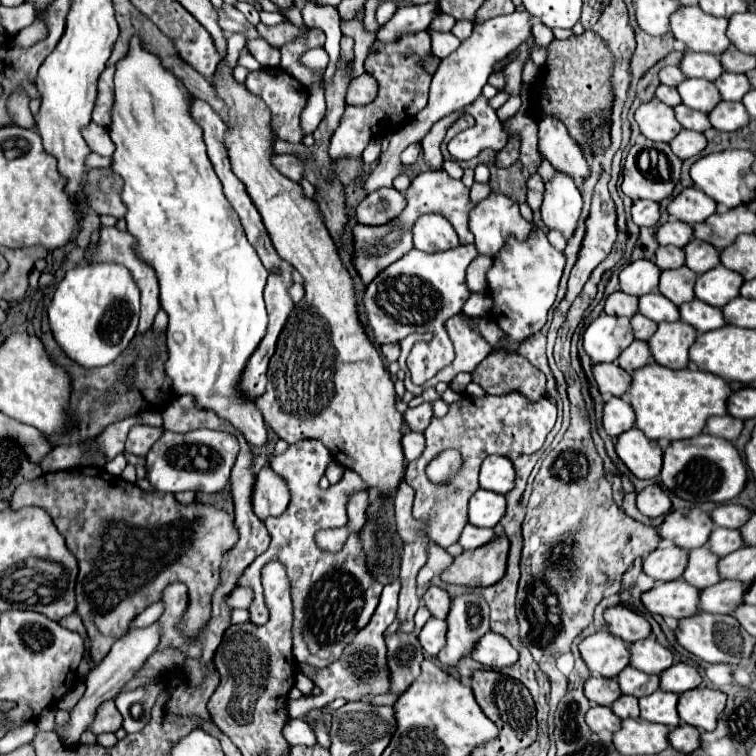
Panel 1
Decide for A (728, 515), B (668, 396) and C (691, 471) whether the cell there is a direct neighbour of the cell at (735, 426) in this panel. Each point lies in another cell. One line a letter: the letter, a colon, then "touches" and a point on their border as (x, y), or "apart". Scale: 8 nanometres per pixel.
A: apart
B: touches (712, 416)
C: touches (719, 437)

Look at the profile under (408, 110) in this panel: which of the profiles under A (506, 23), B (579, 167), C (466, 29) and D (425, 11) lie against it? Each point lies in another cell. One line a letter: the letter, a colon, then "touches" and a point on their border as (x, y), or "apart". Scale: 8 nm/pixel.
A: touches (418, 112)
B: apart
C: apart
D: touches (402, 36)

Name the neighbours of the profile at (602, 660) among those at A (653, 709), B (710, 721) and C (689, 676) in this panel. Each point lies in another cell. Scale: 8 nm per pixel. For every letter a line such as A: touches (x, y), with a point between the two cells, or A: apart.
A: apart
B: apart
C: apart

